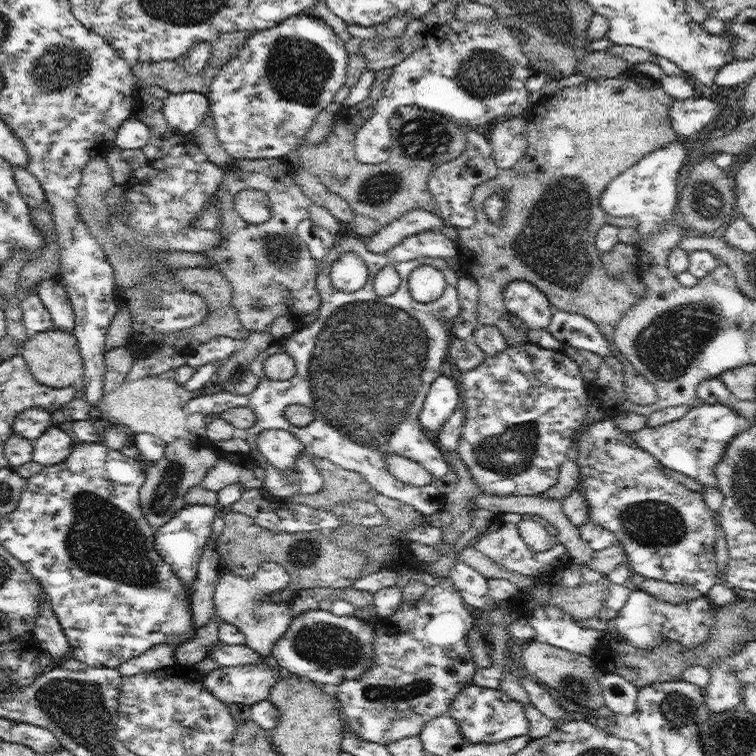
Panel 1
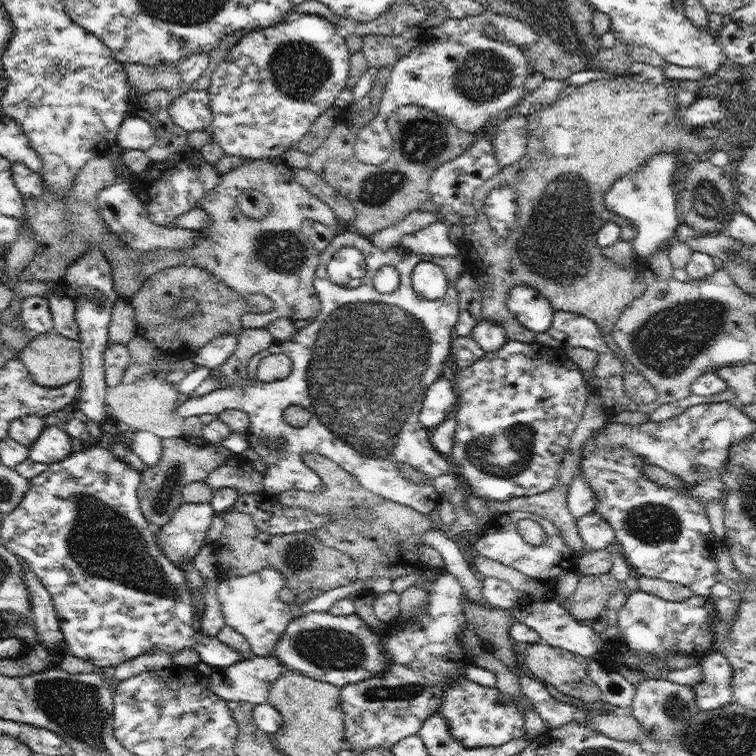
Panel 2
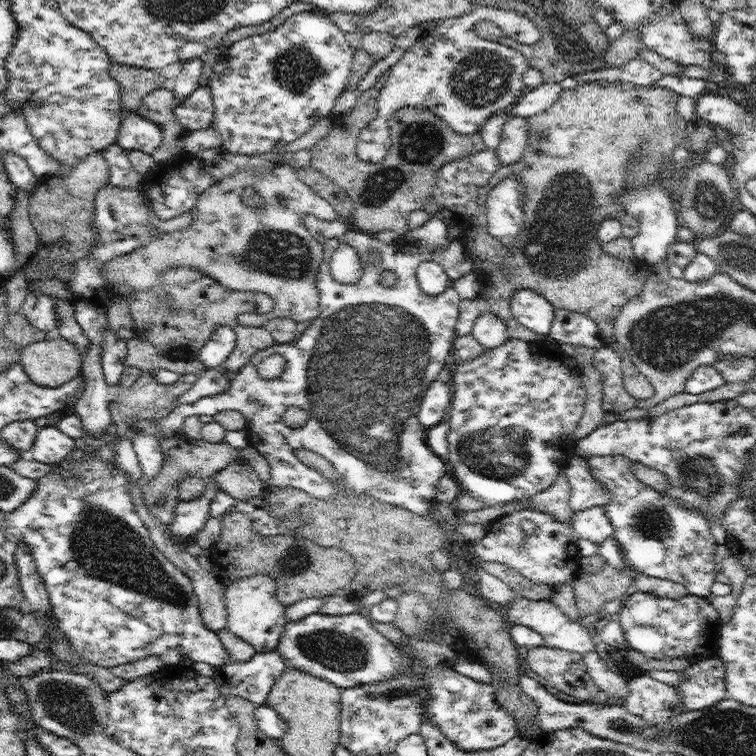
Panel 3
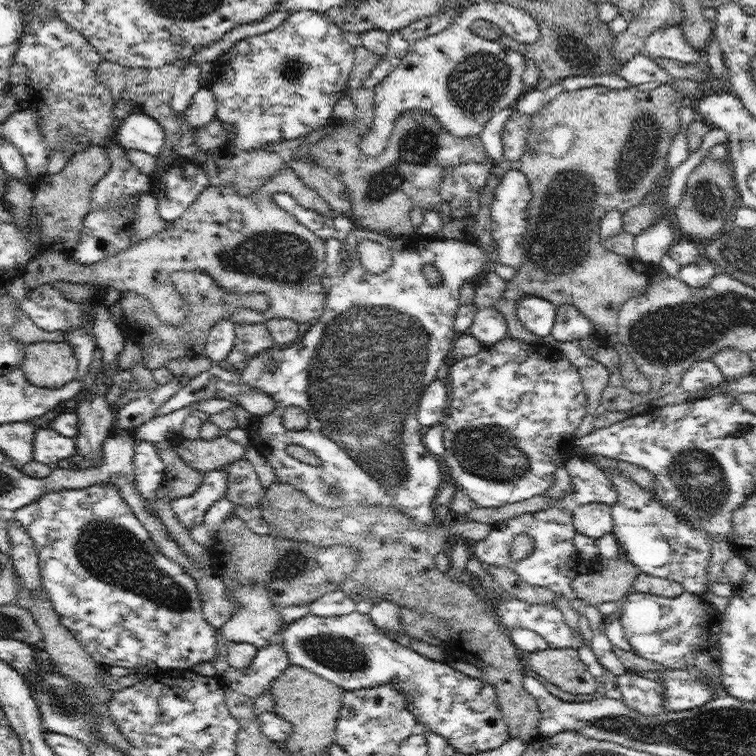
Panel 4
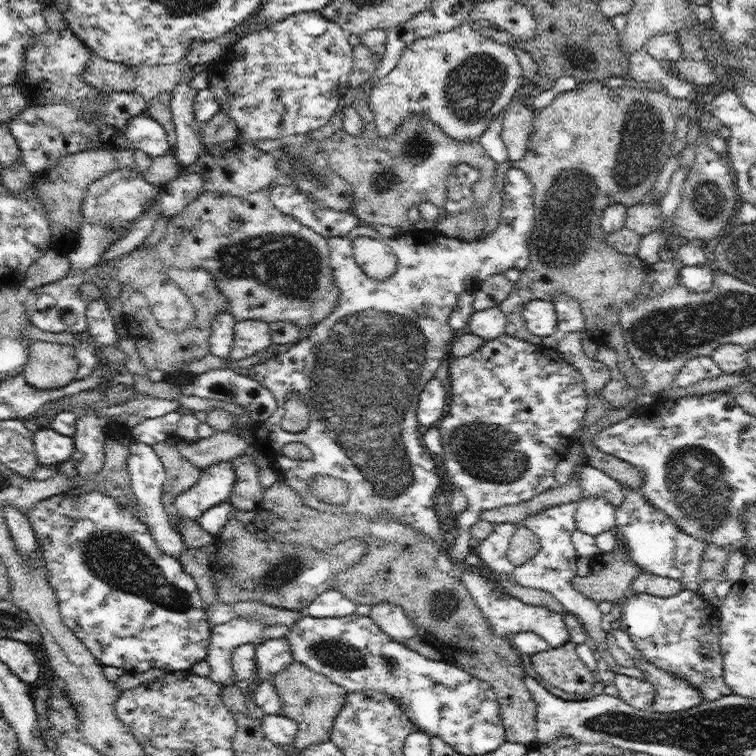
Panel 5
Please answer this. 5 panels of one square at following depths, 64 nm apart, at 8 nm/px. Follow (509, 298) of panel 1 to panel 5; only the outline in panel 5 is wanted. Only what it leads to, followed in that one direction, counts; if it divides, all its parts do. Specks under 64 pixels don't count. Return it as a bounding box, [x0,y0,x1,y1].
[522,299,557,338]

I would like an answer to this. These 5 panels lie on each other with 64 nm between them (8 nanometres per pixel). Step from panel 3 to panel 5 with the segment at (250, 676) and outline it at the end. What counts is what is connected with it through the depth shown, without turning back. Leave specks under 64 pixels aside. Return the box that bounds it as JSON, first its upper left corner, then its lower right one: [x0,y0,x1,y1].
[255,637,294,688]

